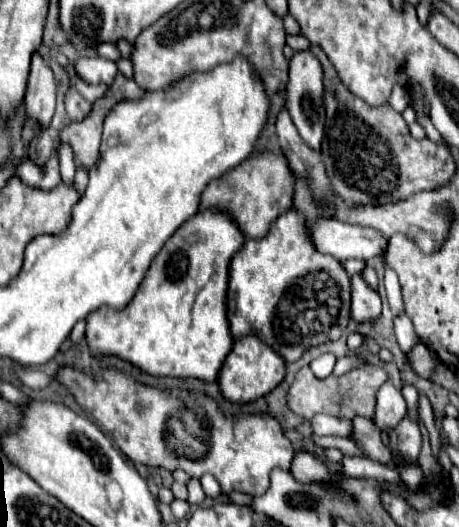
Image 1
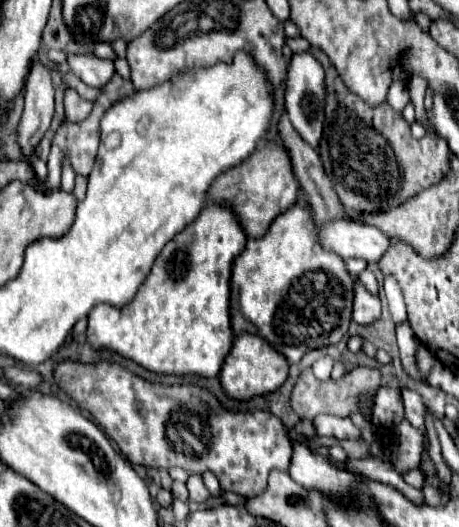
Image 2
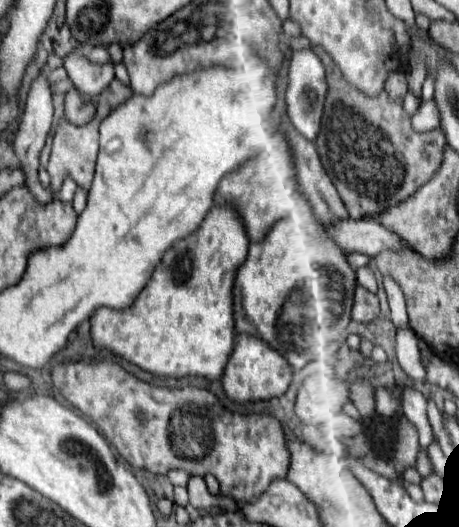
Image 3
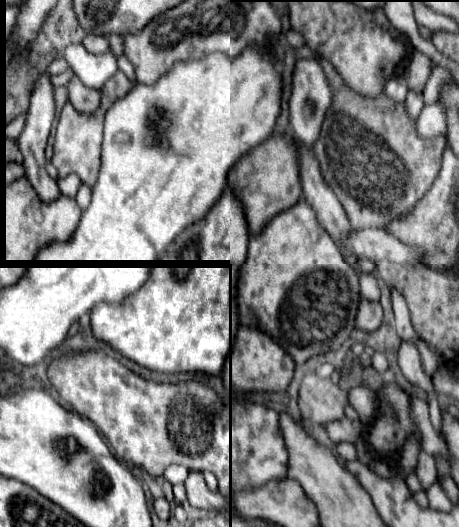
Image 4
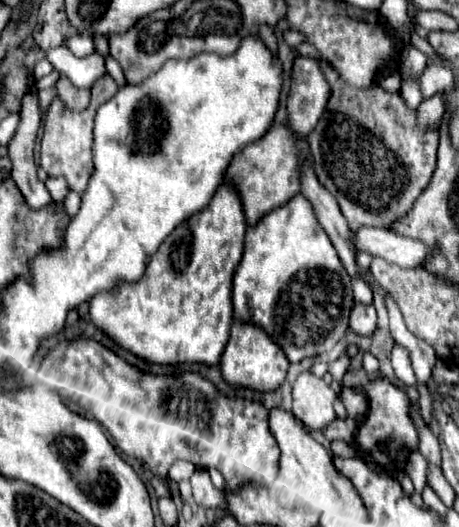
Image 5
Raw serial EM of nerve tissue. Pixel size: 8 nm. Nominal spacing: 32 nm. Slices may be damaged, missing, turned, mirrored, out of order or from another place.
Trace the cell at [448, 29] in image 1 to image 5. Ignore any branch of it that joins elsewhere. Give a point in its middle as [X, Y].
[450, 46]

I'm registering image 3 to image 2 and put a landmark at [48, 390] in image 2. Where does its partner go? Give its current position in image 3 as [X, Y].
[49, 395]

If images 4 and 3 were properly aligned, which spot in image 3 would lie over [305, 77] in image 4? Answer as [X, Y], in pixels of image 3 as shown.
[304, 70]

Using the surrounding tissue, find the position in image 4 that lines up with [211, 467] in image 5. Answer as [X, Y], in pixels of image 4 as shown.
[205, 469]

